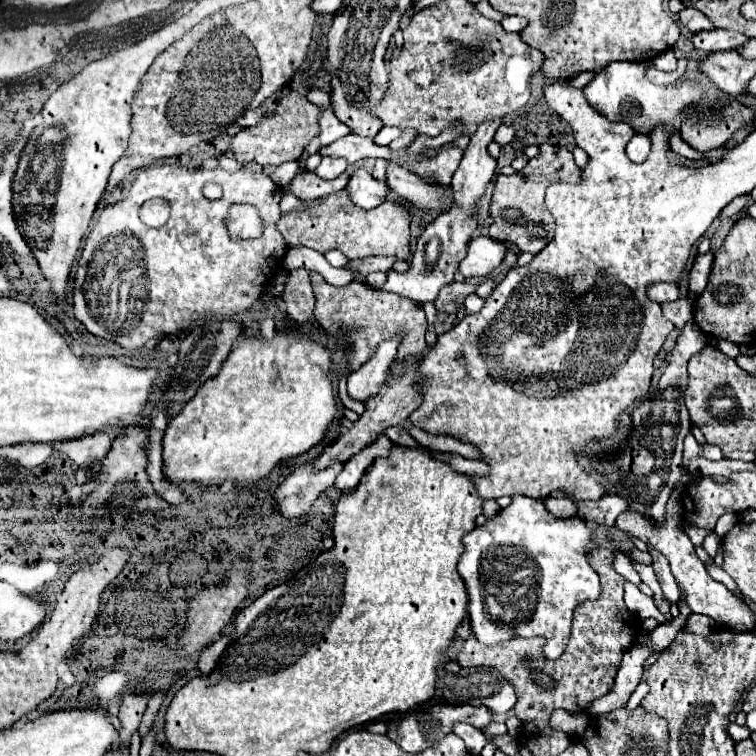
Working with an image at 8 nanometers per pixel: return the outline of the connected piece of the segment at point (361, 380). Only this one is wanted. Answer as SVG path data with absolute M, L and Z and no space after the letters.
M397 331L391 339L379 343L373 357L347 377L347 391L353 399L365 401L375 395L377 387L385 381L391 363L395 361L397 347L401 345L403 337L405 337L405 333Z

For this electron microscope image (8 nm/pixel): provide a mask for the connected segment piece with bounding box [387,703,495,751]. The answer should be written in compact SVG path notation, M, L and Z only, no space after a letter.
M437 705L437 707L431 707L431 709L417 709L417 711L411 711L409 715L403 715L399 719L393 721L387 737L391 737L393 741L401 743L403 751L423 751L425 747L431 747L437 739L443 739L449 731L451 731L451 725L455 721L465 721L465 723L471 723L473 727L481 729L485 725L489 725L493 721L493 711L489 707L481 707L481 705Z

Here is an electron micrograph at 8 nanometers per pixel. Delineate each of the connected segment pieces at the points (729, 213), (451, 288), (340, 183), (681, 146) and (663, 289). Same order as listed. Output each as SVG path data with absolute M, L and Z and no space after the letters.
M741 195L741 197L733 199L733 203L729 203L729 207L725 207L725 211L721 213L721 219L727 219L727 217L735 217L735 215L739 215L739 213L747 207L747 203L749 203L749 197L747 197L747 195Z
M463 281L463 283L451 283L451 285L445 285L441 291L439 291L439 299L435 301L435 307L437 311L457 311L465 297L469 293L473 293L477 287L469 281Z
M303 171L303 173L295 175L295 179L289 183L289 191L299 199L317 199L317 197L323 197L323 195L343 189L347 185L347 181L349 181L347 173L339 175L333 181L323 181L315 173Z
M677 130L674 131L670 138L670 149L675 153L691 160L705 160L705 156L703 153L696 151L691 148L687 143L685 143Z
M657 283L649 287L649 299L657 303L667 303L667 301L677 301L681 297L679 287L675 283Z

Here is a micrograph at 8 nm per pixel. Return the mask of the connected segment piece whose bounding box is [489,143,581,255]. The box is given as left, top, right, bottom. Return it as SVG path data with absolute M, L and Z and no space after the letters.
M545 143L539 147L541 149L541 155L537 159L531 159L521 171L517 171L515 175L511 177L505 177L505 175L499 175L497 181L495 181L495 193L493 193L493 201L491 201L491 219L493 219L493 225L489 227L489 235L495 239L495 241L501 241L501 243L513 243L517 245L521 251L529 251L529 253L539 253L547 243L549 239L553 239L553 217L549 215L547 207L545 207L545 189L551 185L551 183L579 183L579 167L575 165L573 161L573 153L567 151L565 147L559 147L559 145L551 145L551 143Z

